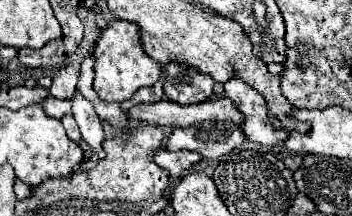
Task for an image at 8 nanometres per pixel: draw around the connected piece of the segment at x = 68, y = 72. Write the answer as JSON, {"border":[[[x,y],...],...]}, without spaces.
{"border":[[[67,63],[53,75],[49,93],[57,99],[71,99],[75,95],[77,81],[79,81],[79,63]]]}

